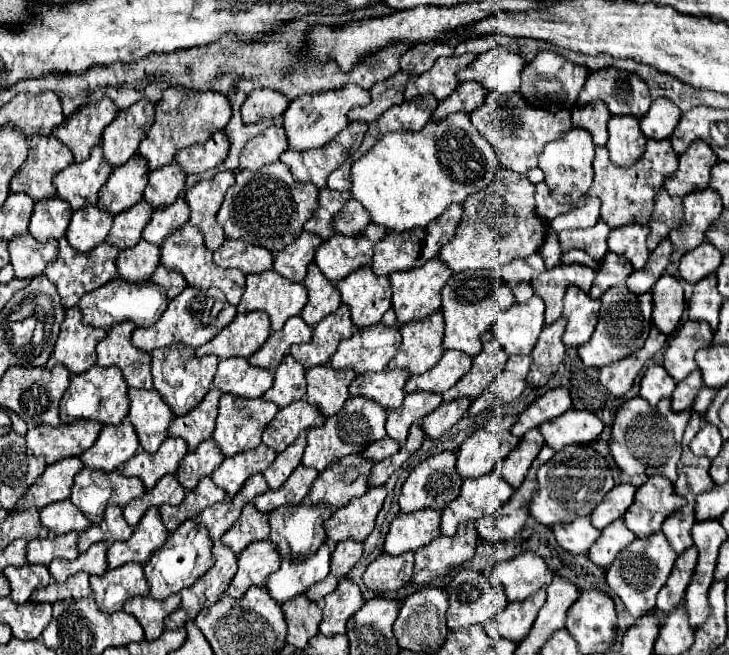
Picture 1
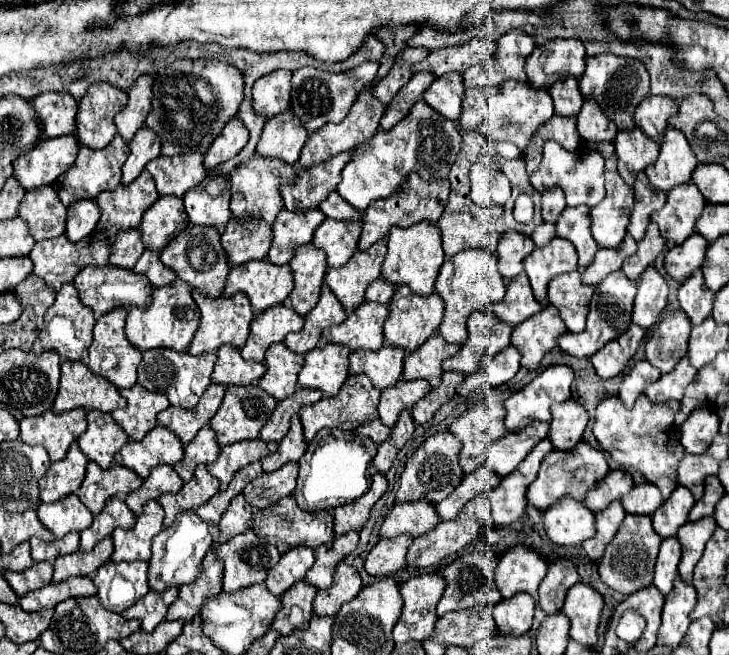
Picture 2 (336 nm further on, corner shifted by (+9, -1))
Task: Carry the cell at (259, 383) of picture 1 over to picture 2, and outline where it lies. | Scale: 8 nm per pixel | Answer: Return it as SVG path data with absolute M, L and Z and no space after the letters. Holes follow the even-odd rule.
M229 345L217 351L217 363L211 381L219 385L251 385L263 377L265 369L267 367L263 363L245 361L239 351Z

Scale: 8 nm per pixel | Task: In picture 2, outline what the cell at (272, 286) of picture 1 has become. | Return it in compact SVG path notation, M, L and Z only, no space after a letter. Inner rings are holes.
M249 261L233 267L227 275L223 295L231 297L237 291L245 293L253 305L253 313L261 315L269 307L285 303L293 291L293 275L289 265L273 265L269 261Z

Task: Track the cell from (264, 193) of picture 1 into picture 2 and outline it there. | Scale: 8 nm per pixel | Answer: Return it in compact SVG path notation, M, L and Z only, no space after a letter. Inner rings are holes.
M251 157L245 165L239 165L231 173L231 213L237 219L263 219L269 227L275 223L279 211L283 209L281 187L297 177L293 165L285 165L277 159Z

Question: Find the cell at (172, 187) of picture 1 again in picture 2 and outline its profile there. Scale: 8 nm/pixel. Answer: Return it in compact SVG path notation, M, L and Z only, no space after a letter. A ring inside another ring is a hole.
M189 153L181 157L161 155L147 163L145 169L153 175L159 195L183 197L189 189L197 187L207 177L201 153Z

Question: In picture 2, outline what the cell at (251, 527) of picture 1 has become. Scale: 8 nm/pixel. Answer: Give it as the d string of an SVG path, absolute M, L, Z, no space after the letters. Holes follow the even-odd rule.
M237 495L231 501L231 505L227 507L227 511L223 513L223 517L221 517L221 523L219 523L221 535L219 535L217 543L221 545L221 543L229 541L231 537L249 531L251 525L253 525L253 521L251 521L251 505L243 499L243 495Z

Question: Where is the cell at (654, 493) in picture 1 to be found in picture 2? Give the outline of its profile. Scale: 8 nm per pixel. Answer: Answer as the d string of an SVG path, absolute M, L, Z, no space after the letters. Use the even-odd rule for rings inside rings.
M641 483L631 493L627 493L623 499L625 513L637 513L637 515L651 515L661 503L661 491L653 483Z

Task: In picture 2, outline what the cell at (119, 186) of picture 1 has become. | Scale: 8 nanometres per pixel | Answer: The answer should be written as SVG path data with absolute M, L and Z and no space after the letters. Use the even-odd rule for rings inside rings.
M143 127L129 143L129 149L131 153L123 165L123 185L133 183L135 177L141 175L145 165L161 155L161 141L149 127Z

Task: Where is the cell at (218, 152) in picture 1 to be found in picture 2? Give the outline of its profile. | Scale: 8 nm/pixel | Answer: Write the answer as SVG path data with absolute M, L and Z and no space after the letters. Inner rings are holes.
M233 117L233 121L229 121L229 125L225 125L225 129L207 149L205 161L203 161L205 169L213 171L217 165L233 159L245 147L247 139L249 139L249 131L241 125L241 121L237 117Z

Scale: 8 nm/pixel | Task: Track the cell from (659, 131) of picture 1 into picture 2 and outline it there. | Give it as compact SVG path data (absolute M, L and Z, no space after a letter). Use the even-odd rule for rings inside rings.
M645 97L635 111L635 125L653 141L663 141L669 119L677 115L679 105L669 97Z

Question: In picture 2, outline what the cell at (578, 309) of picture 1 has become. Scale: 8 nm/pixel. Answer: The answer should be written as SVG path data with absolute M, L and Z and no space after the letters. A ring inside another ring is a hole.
M565 273L549 283L549 303L555 305L571 333L585 329L585 317L589 313L589 297L593 295L591 285L583 285L581 273Z

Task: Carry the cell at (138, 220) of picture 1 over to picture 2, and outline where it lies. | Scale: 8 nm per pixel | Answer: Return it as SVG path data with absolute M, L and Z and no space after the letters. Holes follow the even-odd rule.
M143 171L131 185L119 185L113 191L101 193L101 197L97 197L101 219L93 235L113 245L119 233L139 227L145 209L149 209L157 197L155 181L147 171Z

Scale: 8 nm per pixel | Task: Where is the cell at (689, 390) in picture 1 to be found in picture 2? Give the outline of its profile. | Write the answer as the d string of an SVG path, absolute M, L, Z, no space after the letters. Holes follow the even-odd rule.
M683 357L677 363L677 367L671 373L661 375L661 379L655 385L651 385L645 391L645 395L651 399L653 405L663 405L663 403L667 403L671 399L681 401L687 385L693 383L695 377L697 377L697 369L693 369L691 363L689 363L689 359Z

